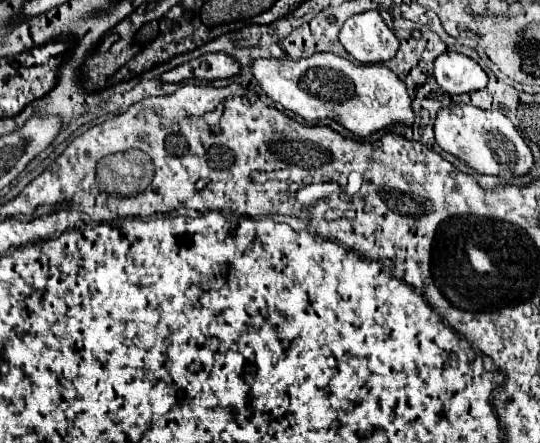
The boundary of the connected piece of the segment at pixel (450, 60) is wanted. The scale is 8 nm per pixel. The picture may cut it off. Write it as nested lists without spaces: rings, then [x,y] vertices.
[[[441,53],[435,59],[435,79],[439,87],[451,95],[471,93],[487,85],[485,69],[461,53]]]

